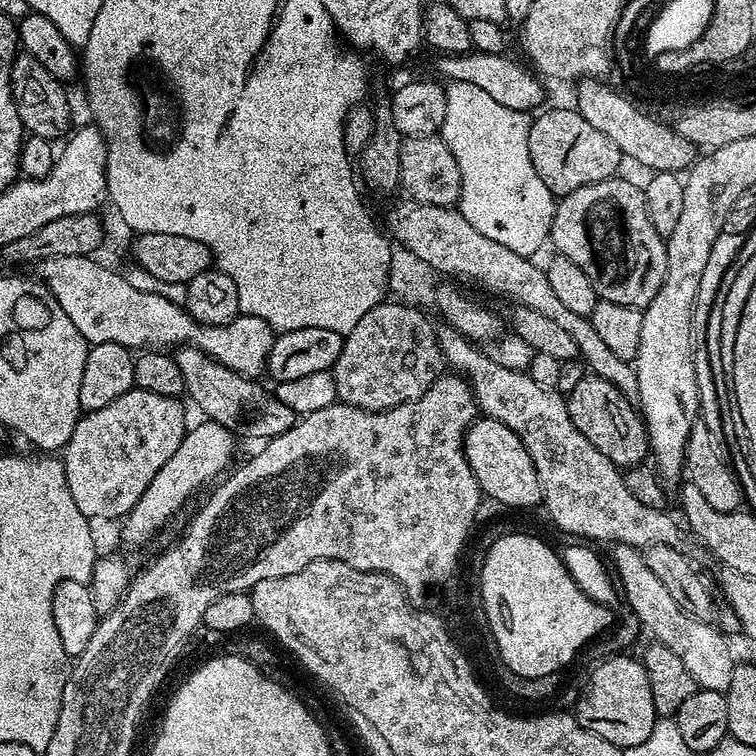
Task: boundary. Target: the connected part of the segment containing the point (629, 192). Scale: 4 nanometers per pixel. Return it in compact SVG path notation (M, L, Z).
M620 179L587 184L559 197L550 244L582 269L599 299L643 310L662 290L668 246L665 237L654 230L650 214L646 214L641 185Z

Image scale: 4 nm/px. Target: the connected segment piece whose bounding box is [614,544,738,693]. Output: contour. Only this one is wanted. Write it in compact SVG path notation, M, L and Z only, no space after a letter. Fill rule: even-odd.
M616 544L614 550L616 550L614 572L618 577L623 599L624 596L628 599L627 607L639 618L643 631L649 632L655 643L665 644L670 650L674 650L674 654L678 654L678 658L682 658L686 670L690 670L697 688L727 693L730 678L734 678L738 660L737 657L732 657L732 648L728 645L727 638L723 636L725 633L719 627L716 629L715 623L699 620L686 614L686 610L682 610L682 606L678 606L678 602L674 602L670 590L666 590L666 586L662 586L662 582L655 576L654 570L650 570L650 566L646 566L641 549L632 548L628 544Z

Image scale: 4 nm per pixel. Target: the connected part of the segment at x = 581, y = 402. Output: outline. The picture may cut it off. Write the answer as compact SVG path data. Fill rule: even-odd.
M585 374L582 382L567 393L566 399L570 422L574 422L574 426L578 426L578 430L582 430L582 434L586 434L586 438L590 438L590 442L594 442L594 446L598 446L617 468L627 470L643 465L649 459L648 429L644 427L644 418L637 405L627 400L618 386L601 376Z

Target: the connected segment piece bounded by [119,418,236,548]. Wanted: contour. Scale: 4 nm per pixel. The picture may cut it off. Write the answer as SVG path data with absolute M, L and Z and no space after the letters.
M204 418L201 421L201 424L196 424L193 428L191 425L185 431L178 450L174 450L174 454L170 454L170 459L162 465L162 470L158 470L158 474L154 474L154 482L150 482L150 486L146 486L146 494L142 494L142 498L138 498L138 502L128 511L128 515L123 517L122 523L119 525L119 527L121 526L120 536L130 547L140 548L143 544L150 543L155 538L156 531L163 524L170 523L172 515L203 484L211 485L217 477L229 471L230 465L233 463L233 461L231 462L232 451L236 448L233 431L214 420Z

